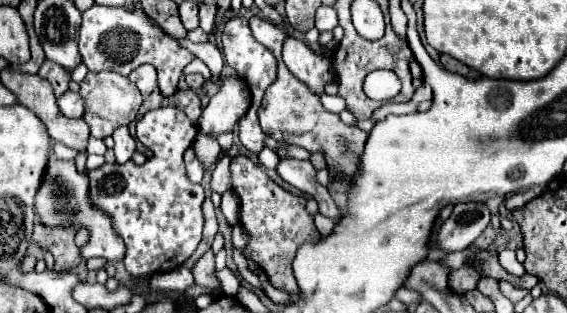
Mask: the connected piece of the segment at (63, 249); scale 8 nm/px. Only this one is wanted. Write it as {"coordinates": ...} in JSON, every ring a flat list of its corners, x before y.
{"coordinates":[[37,222,33,230,33,244,41,250,49,250,55,256,55,272,75,270,79,266,79,248,75,246,73,238,73,228,45,228]]}

